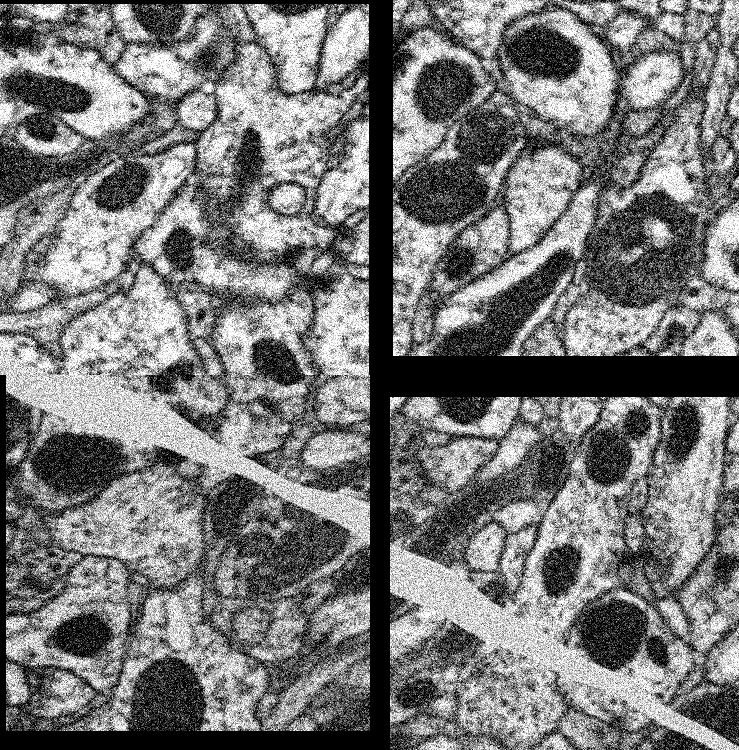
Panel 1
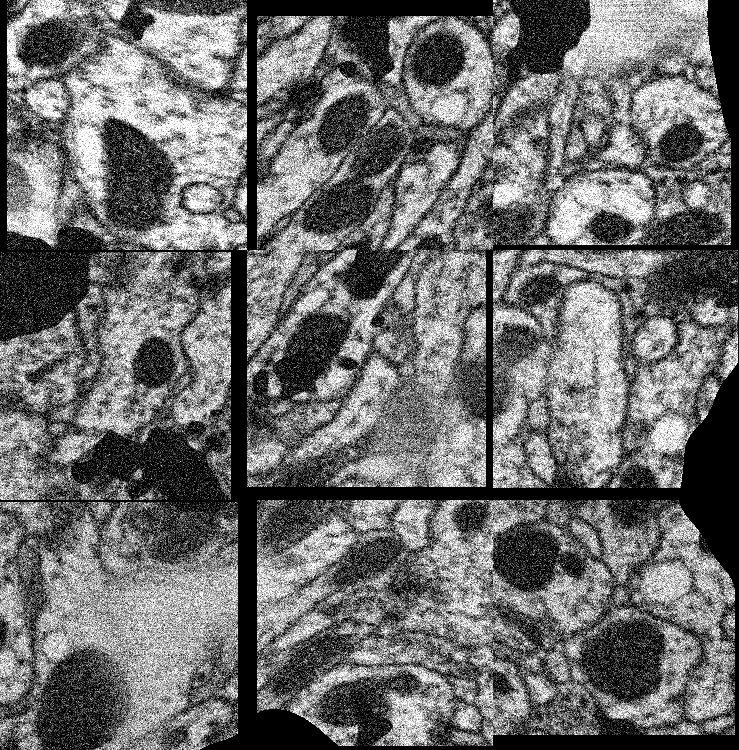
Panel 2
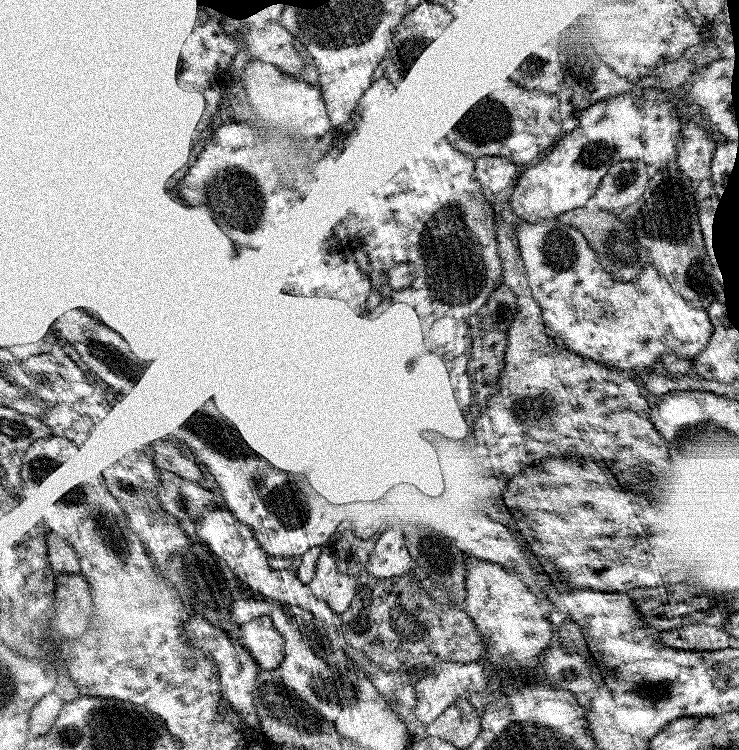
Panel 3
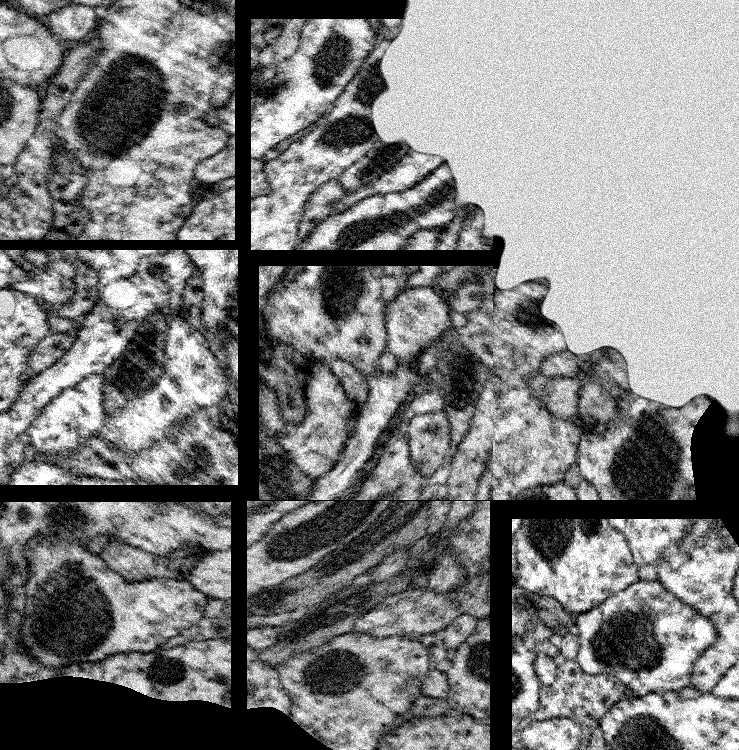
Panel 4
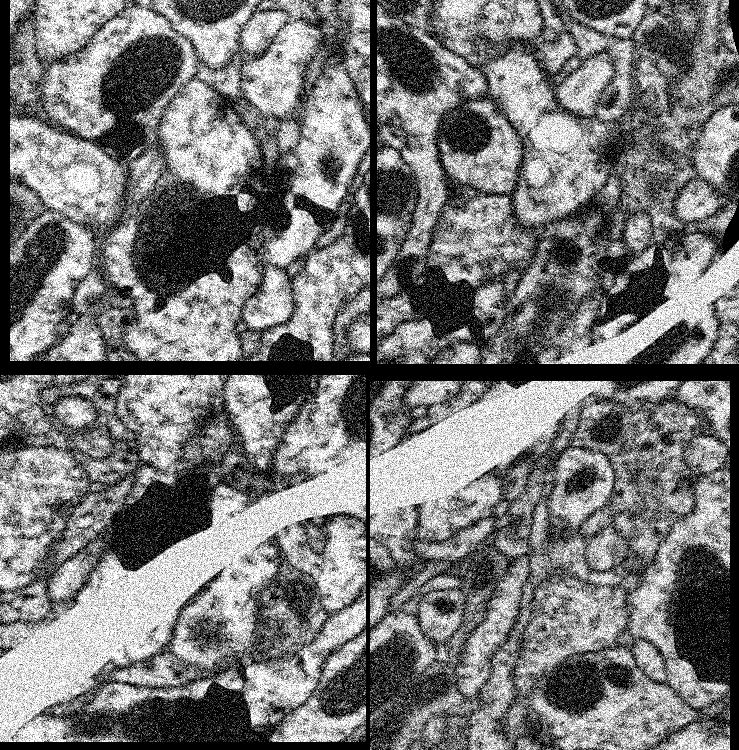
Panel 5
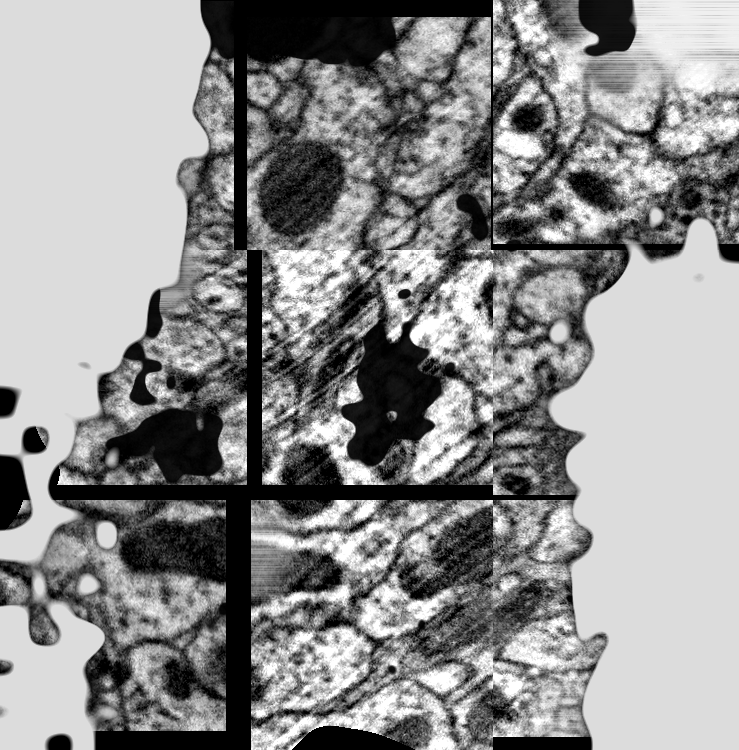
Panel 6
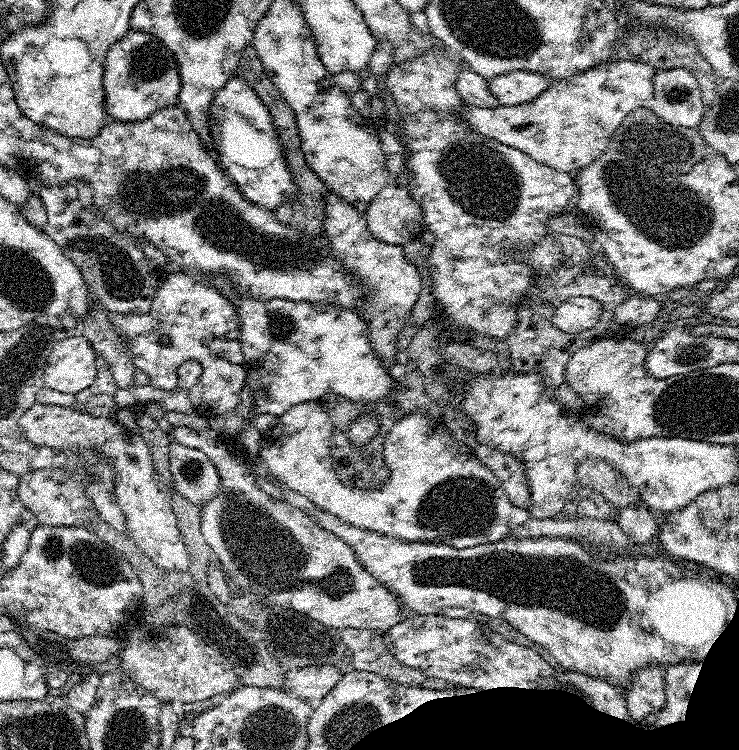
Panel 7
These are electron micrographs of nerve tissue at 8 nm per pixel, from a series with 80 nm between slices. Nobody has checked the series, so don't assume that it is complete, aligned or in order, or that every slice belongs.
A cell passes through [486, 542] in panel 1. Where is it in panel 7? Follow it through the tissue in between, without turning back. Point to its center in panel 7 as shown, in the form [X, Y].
[193, 475]

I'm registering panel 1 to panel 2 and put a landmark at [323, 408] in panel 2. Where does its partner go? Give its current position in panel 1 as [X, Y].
[481, 448]

